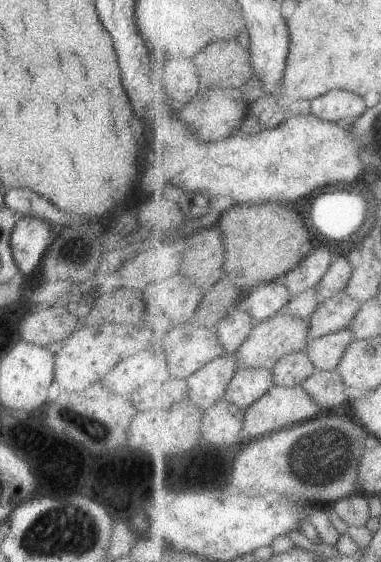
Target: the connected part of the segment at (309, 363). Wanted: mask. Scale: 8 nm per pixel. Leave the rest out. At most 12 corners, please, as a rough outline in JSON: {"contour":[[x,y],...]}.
{"contour":[[296,352],[274,368],[276,384],[301,387],[318,370]]}

